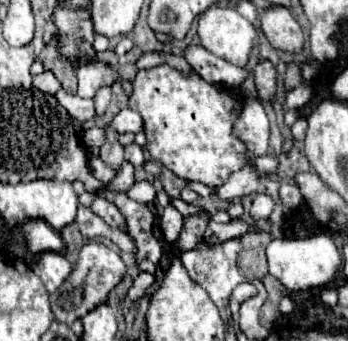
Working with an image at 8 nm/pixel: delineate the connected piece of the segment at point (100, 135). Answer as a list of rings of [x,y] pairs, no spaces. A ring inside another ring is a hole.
[[[92,126],[84,131],[84,142],[90,142],[94,147],[100,147],[104,144],[104,130],[98,126]]]

